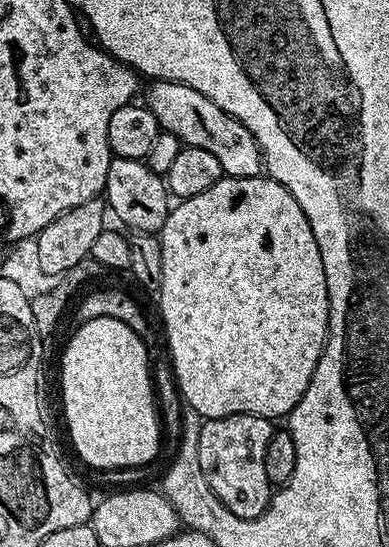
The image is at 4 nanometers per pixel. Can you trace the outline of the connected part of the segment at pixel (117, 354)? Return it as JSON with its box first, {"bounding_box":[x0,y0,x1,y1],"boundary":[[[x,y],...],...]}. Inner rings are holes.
{"bounding_box":[61,319,161,469],"boundary":[[[91,319],[90,321],[80,322],[76,326],[78,329],[74,331],[73,338],[65,345],[65,354],[61,357],[61,401],[65,404],[65,421],[69,424],[69,437],[73,440],[73,449],[86,461],[89,465],[94,465],[97,469],[133,469],[136,465],[145,465],[157,453],[157,448],[161,445],[161,425],[157,422],[157,409],[153,406],[153,385],[149,382],[149,353],[145,350],[146,338],[142,334],[131,331],[131,327],[127,327],[127,323],[119,323],[119,319]]]}

